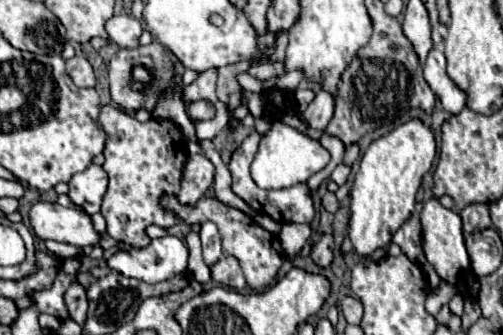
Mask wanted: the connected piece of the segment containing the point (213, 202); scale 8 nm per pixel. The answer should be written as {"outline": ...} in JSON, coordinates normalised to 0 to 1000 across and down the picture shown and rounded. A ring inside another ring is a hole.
{"outline":[[[326,582],[326,618],[334,618],[334,630],[350,630],[350,642],[358,642],[358,654],[378,666],[378,672],[406,666],[406,660],[429,666],[433,684],[437,684],[445,761],[465,761],[477,779],[489,845],[501,863],[525,863],[529,851],[537,851],[541,833],[549,827],[557,791],[569,773],[565,743],[557,731],[557,713],[549,701],[541,701],[541,696],[525,690],[517,672],[509,672],[497,642],[489,642],[489,636],[465,624],[465,618],[445,612],[425,588],[406,588],[390,618],[366,618],[366,612],[354,606],[354,594],[342,594],[338,582]]]}

